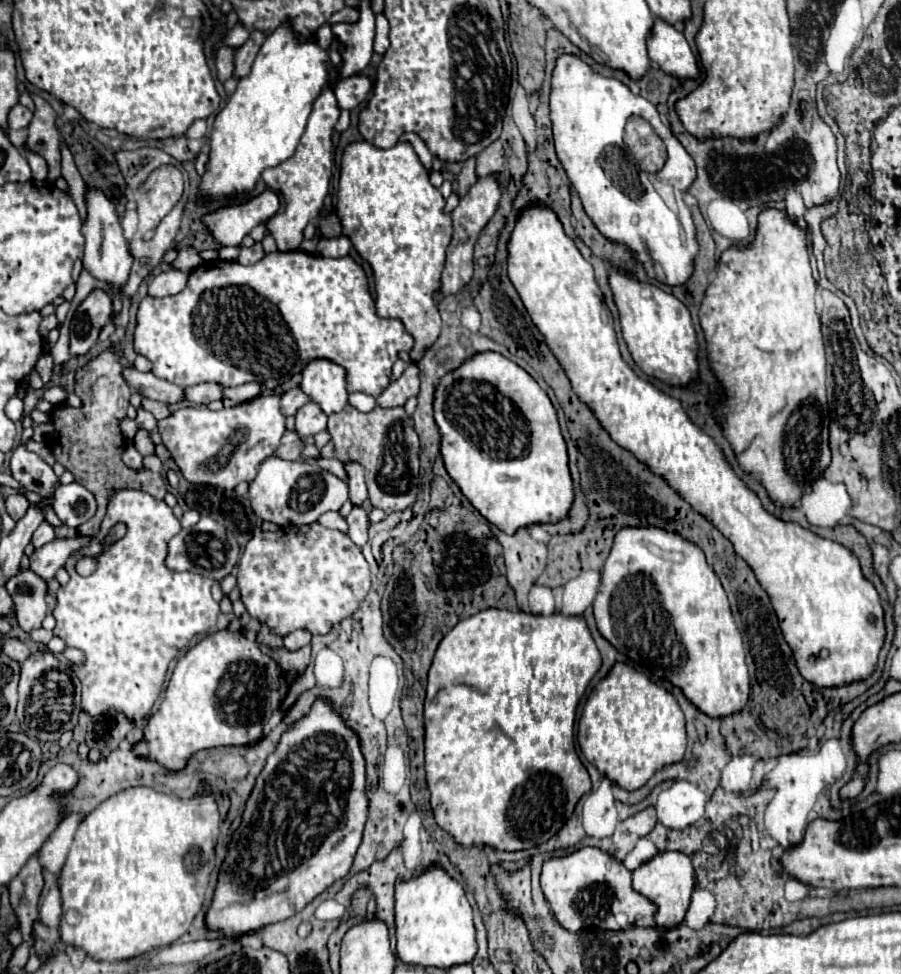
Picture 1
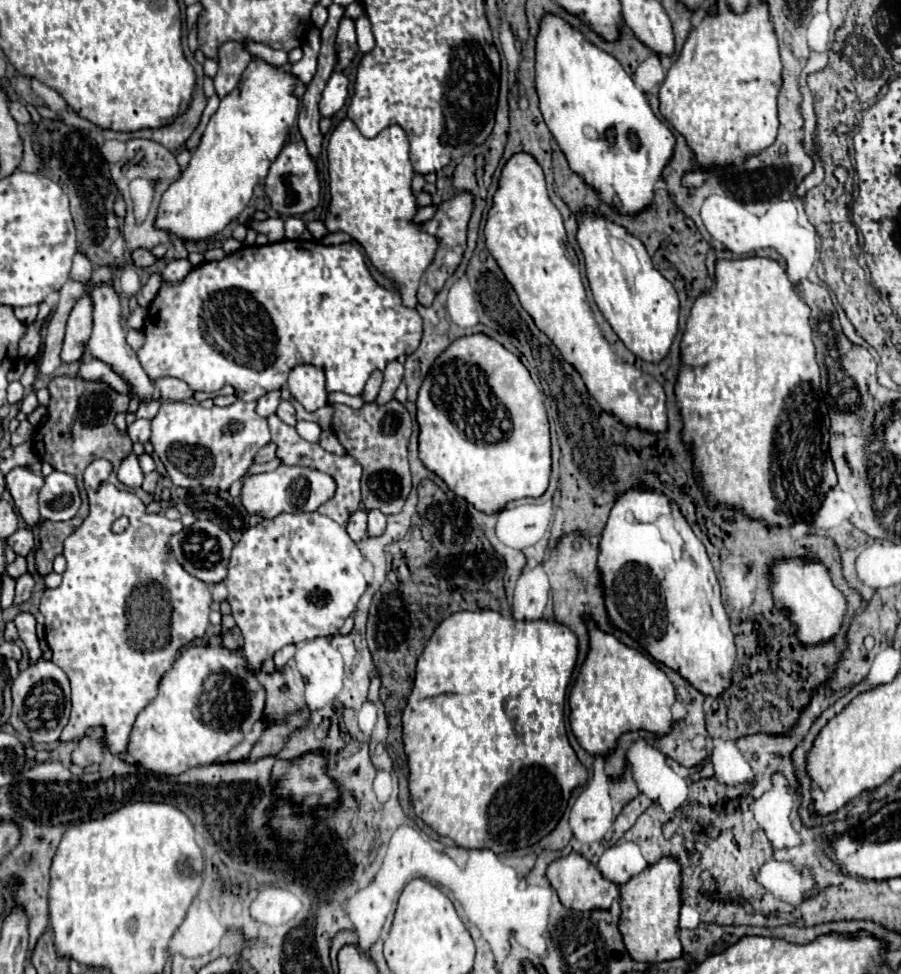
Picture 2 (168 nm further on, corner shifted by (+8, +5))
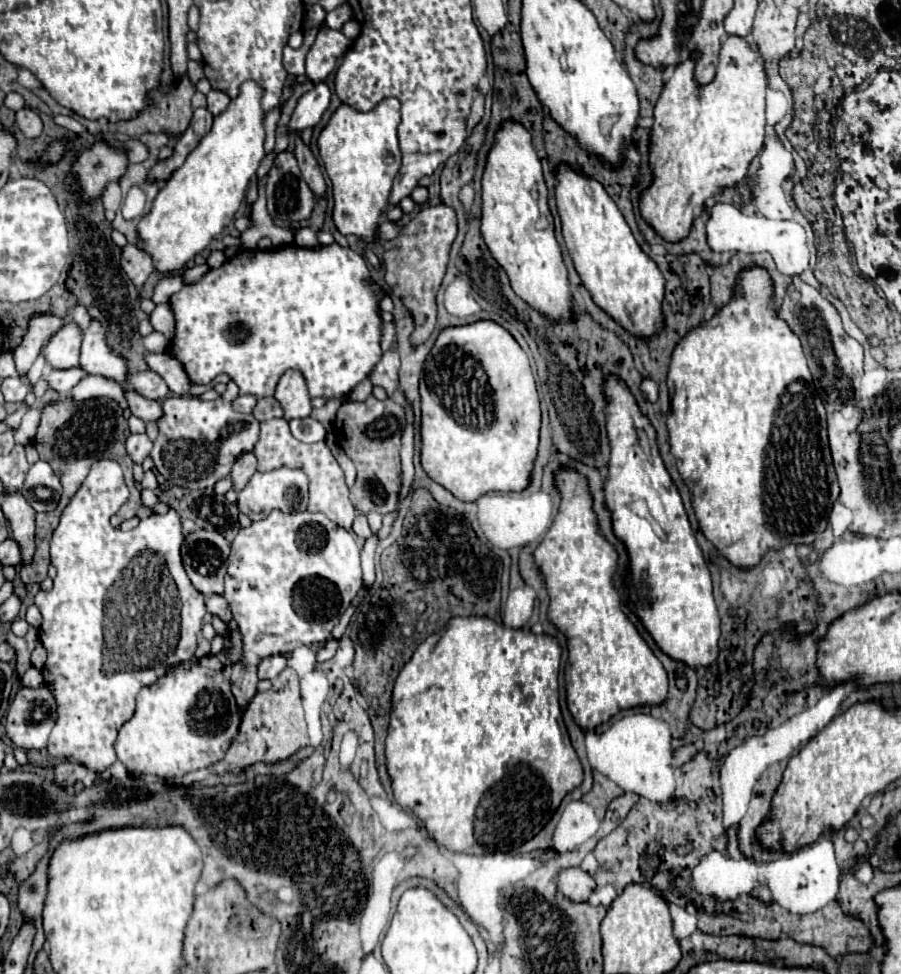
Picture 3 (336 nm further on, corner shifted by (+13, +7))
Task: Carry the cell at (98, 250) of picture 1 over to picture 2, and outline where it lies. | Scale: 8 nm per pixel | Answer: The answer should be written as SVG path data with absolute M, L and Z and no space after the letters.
M102 285L102 287L94 287L92 291L92 307L94 307L94 329L92 329L92 337L86 345L86 351L94 357L104 361L106 365L110 365L128 385L130 385L130 393L132 397L136 397L142 403L154 401L156 399L156 391L152 387L150 377L144 373L136 351L132 351L132 347L126 343L126 333L122 329L122 317L120 317L120 301L118 295L114 293L112 287Z

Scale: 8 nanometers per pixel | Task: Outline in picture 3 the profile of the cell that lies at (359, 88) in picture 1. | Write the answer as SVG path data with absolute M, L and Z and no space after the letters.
M317 83L311 91L307 91L299 99L289 129L303 131L307 127L315 127L321 121L323 113L327 111L329 103L331 103L331 89L327 87L327 83Z

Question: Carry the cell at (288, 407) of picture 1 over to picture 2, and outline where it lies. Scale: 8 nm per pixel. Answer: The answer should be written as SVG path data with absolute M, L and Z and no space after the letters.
M280 391L266 393L262 399L258 399L258 403L256 403L256 413L260 413L262 417L268 417L268 415L276 413L278 403L280 403Z

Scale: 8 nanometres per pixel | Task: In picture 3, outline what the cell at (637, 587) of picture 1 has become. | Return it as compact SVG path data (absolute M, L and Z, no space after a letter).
M607 377L603 387L609 401L607 435L611 441L605 505L611 513L613 533L623 541L629 555L623 579L627 607L665 655L687 663L691 669L709 667L719 657L721 637L711 573L691 531L679 491L659 457L655 429L619 379Z

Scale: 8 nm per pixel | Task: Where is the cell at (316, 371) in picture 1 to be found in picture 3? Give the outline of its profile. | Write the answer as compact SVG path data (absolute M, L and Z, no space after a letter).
M287 369L281 375L275 397L279 399L287 421L295 419L295 417L307 417L313 409L311 407L311 395L307 389L307 381L295 369Z

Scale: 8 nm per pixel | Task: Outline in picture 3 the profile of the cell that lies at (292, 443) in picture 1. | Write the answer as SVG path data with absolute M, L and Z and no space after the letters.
M243 453L237 459L237 463L233 467L233 473L231 473L231 477L233 477L233 489L235 491L243 489L247 485L247 479L251 479L251 475L255 471L257 471L257 457L253 453Z

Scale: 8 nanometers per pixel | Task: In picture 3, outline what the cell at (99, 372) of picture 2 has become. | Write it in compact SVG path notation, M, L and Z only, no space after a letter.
M71 367L71 369L53 369L47 375L49 385L59 393L59 395L67 395L67 391L71 391L83 377L87 377L89 373L85 373L81 367Z

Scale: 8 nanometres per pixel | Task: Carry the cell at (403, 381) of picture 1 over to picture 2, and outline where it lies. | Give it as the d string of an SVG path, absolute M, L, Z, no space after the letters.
M390 361L386 365L386 369L384 369L384 383L382 383L378 399L376 399L378 405L386 405L388 401L392 401L394 391L398 389L398 385L402 381L402 375L404 375L404 367L402 367L400 361Z

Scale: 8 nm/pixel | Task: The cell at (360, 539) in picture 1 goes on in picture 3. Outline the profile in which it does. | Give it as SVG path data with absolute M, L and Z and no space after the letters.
M359 513L359 515L355 517L351 529L353 529L355 535L359 535L359 537L363 537L363 539L367 539L367 537L371 535L371 529L369 529L369 525L367 525L367 517L365 517L363 513Z

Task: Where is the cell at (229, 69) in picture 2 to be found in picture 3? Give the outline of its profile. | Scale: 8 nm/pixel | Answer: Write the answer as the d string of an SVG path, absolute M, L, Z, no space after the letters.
M209 91L207 93L207 109L213 113L213 115L219 115L221 111L225 111L227 103L229 103L229 95L225 91Z

